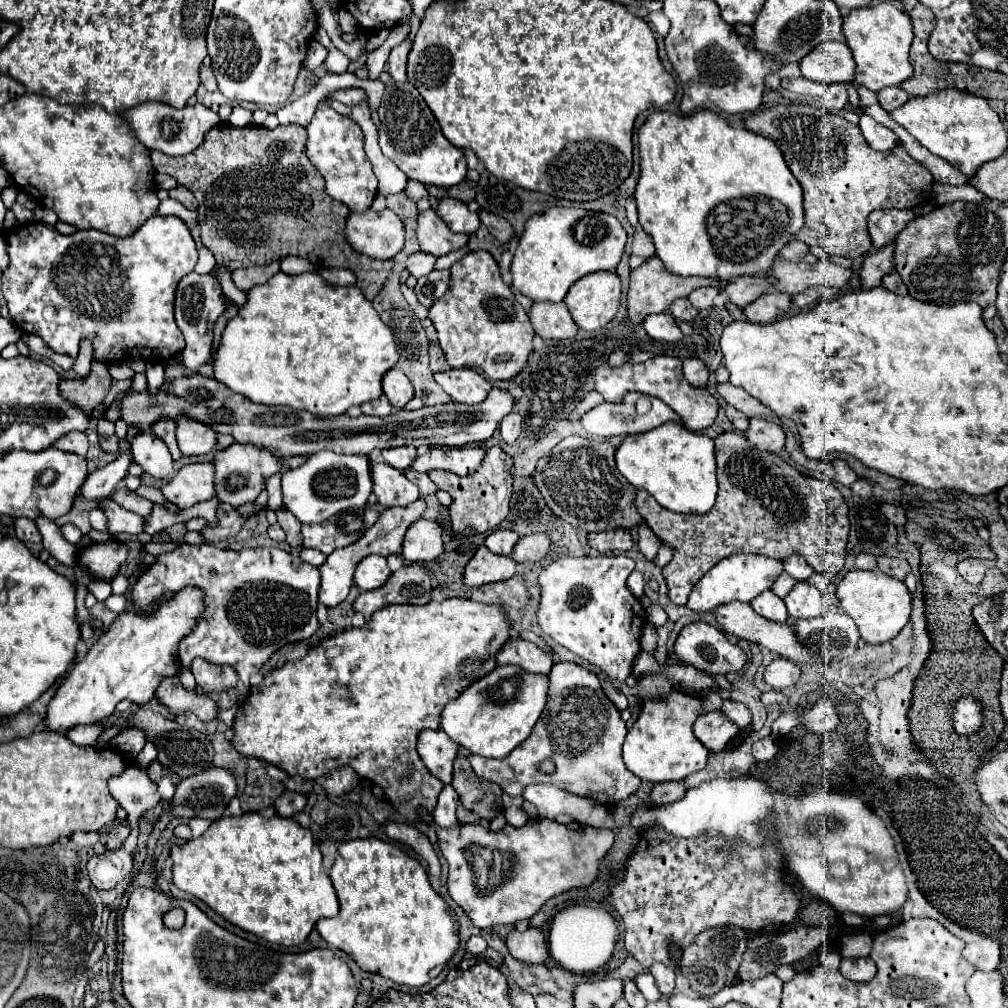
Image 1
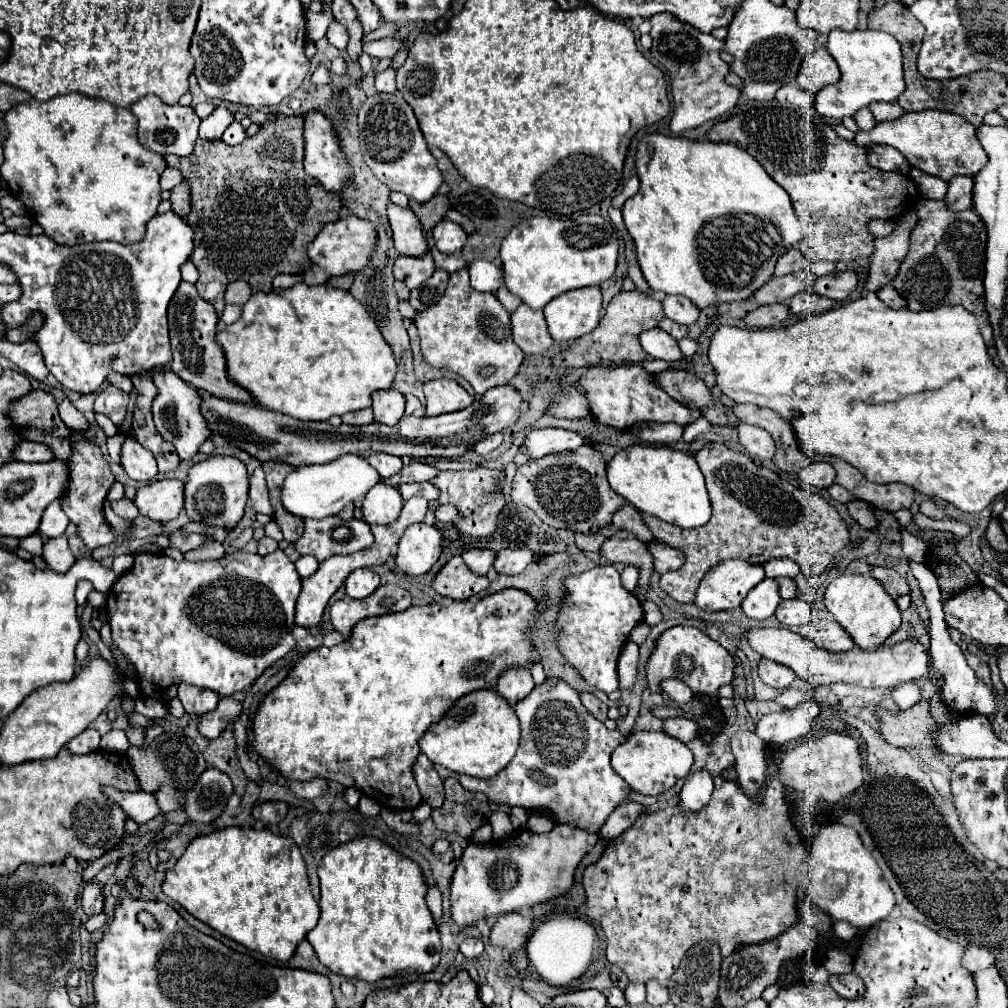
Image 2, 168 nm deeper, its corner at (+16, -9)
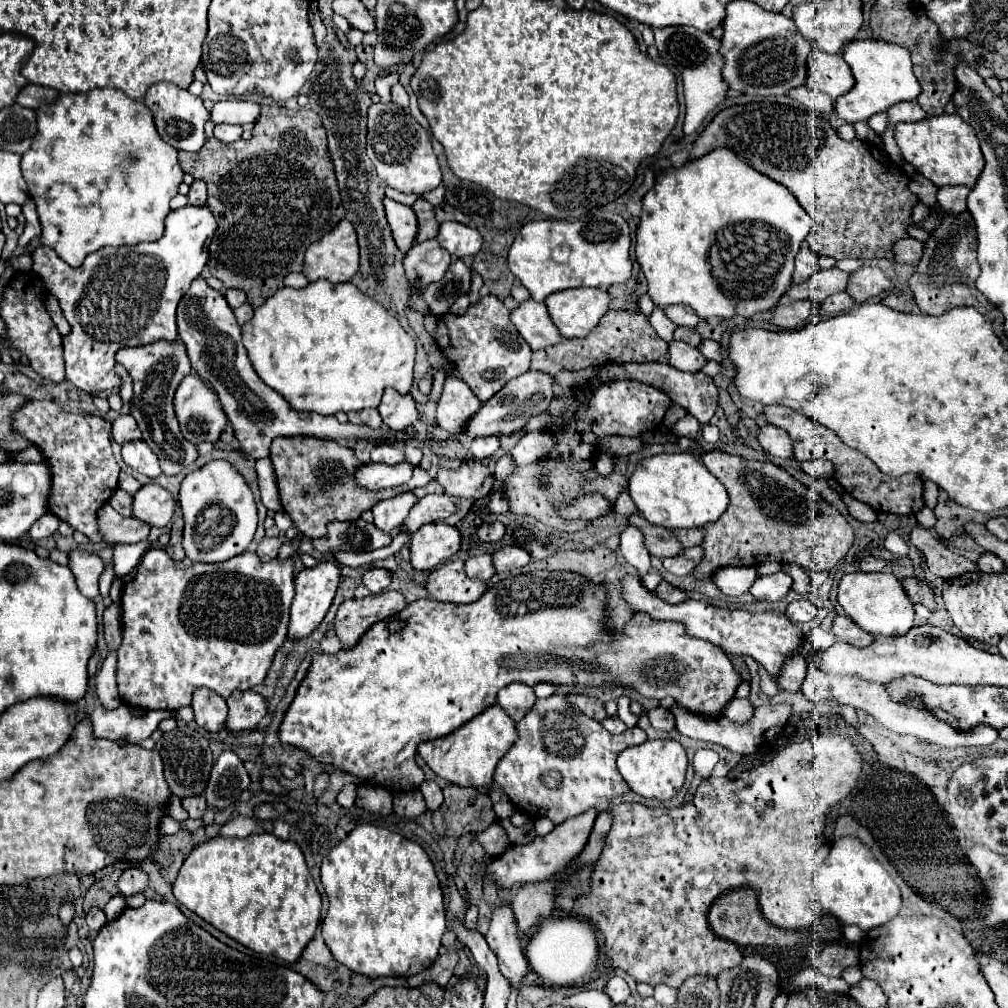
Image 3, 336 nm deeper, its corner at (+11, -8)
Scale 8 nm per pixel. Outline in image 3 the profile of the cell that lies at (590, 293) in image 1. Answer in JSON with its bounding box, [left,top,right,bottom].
[545,287,609,339]

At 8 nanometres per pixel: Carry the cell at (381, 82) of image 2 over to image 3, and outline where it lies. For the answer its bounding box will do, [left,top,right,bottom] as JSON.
[391,83,409,107]

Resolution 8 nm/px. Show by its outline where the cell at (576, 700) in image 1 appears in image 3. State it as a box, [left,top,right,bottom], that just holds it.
[487,693,647,825]

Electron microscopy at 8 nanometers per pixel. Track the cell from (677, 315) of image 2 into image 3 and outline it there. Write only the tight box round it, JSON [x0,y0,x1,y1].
[665,305,701,327]

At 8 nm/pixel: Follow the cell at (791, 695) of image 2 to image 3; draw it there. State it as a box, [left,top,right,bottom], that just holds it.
[801,657,997,749]

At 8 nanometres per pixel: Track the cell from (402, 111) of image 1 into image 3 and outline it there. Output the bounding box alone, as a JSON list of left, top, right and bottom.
[367,103,441,195]

